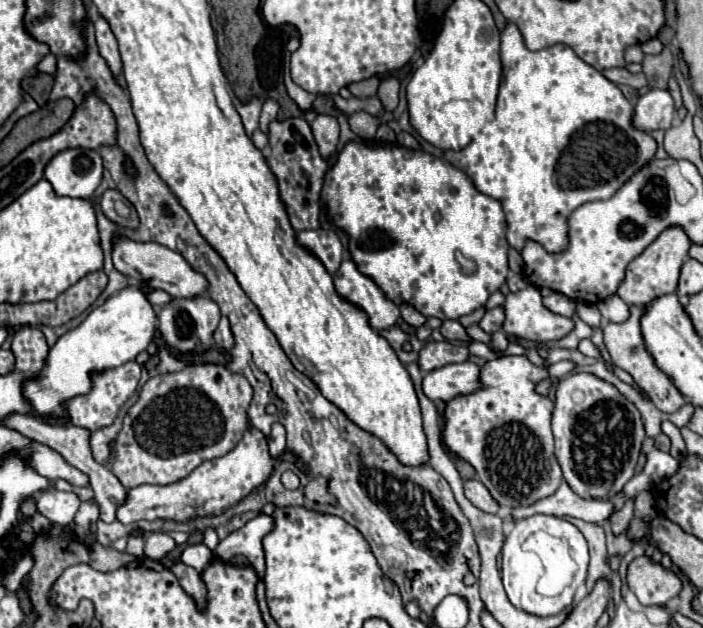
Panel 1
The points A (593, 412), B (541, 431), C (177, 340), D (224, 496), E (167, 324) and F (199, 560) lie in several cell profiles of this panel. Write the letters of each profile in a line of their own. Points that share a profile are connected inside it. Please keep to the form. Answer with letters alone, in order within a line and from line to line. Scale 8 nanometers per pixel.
A
B
C E
D
F

